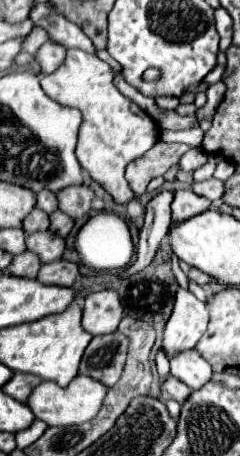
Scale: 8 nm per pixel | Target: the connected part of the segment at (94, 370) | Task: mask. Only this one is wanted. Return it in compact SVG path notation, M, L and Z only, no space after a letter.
M118 331L94 337L82 355L78 375L88 375L102 381L106 387L112 387L124 369L126 351L128 339Z

